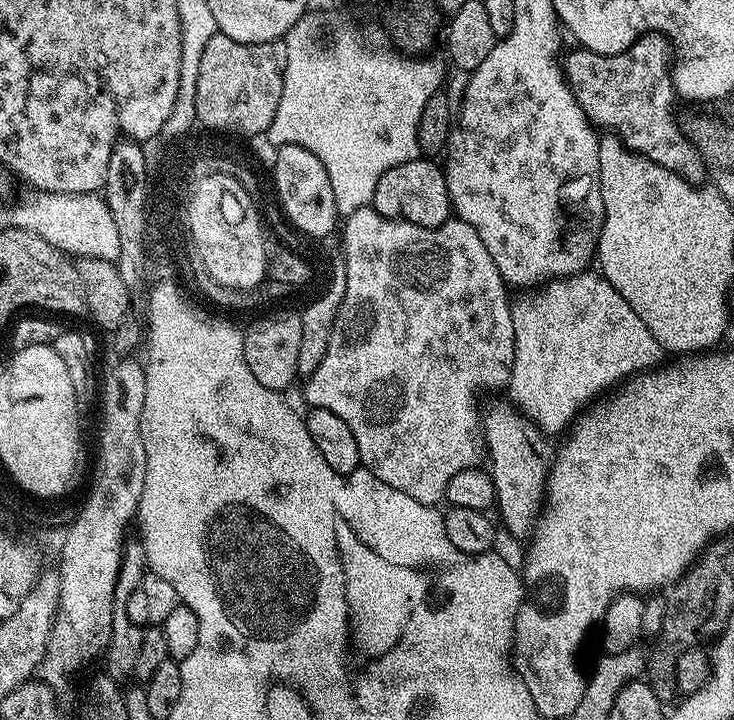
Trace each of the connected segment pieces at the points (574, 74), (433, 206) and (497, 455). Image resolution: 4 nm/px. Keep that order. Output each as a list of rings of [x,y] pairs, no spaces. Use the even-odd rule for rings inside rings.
[[[640,36],[626,51],[613,56],[603,56],[581,47],[575,51],[563,57],[564,77],[593,125],[618,136],[628,151],[637,156],[645,156],[658,166],[677,172],[685,180],[703,181],[700,179],[706,176],[704,159],[685,136],[678,120],[676,124],[678,97],[672,85],[674,53],[667,36]]]
[[[421,158],[402,162],[402,166],[394,166],[394,170],[386,170],[386,174],[378,178],[378,190],[374,190],[371,207],[386,218],[405,220],[414,226],[437,228],[445,224],[453,215],[452,203],[444,177],[445,169],[436,163],[432,158]]]
[[[504,400],[483,409],[482,444],[486,449],[486,468],[492,473],[496,491],[494,508],[500,511],[499,523],[512,536],[524,538],[535,529],[544,503],[550,467],[549,441],[534,426],[534,422],[517,410],[515,404]]]

